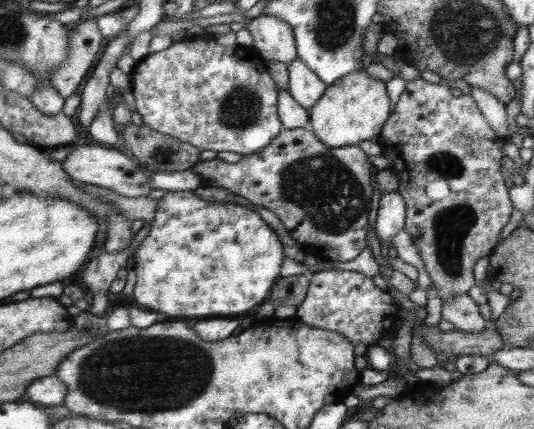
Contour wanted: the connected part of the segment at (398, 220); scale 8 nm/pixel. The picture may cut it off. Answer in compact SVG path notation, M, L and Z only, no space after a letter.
M395 191L380 195L375 219L376 235L387 248L393 247L392 237L405 226L405 203Z

